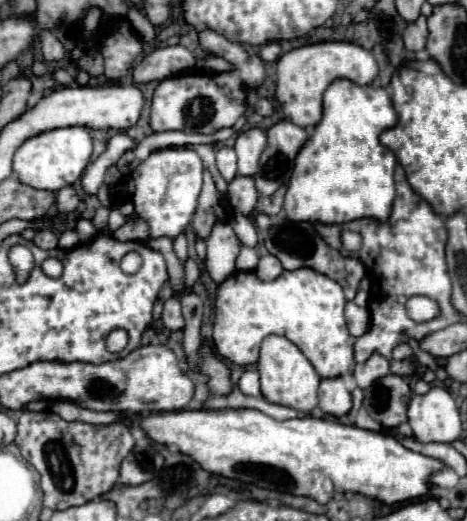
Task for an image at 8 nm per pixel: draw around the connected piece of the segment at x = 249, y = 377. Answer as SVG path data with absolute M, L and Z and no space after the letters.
M256 369L244 371L244 383L238 383L238 389L240 389L244 395L260 397L260 377L258 377L258 371L256 371Z

